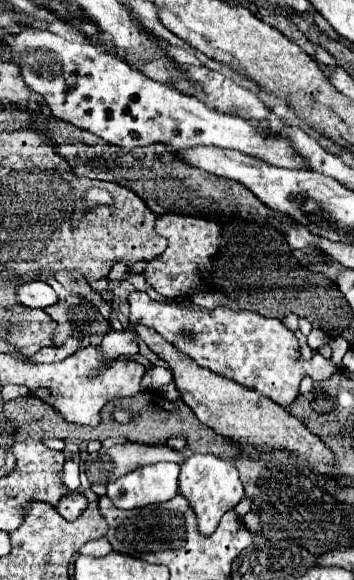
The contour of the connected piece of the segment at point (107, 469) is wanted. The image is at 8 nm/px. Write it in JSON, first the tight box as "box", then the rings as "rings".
{"box":[86,443,184,497],"rings":[[[122,443],[112,447],[102,447],[96,453],[90,453],[86,457],[86,475],[90,479],[90,489],[102,497],[106,495],[106,485],[112,479],[118,479],[120,475],[126,475],[134,471],[136,467],[158,463],[158,461],[174,461],[182,463],[184,457],[176,451],[172,451],[166,445],[144,445],[144,443]]]}

